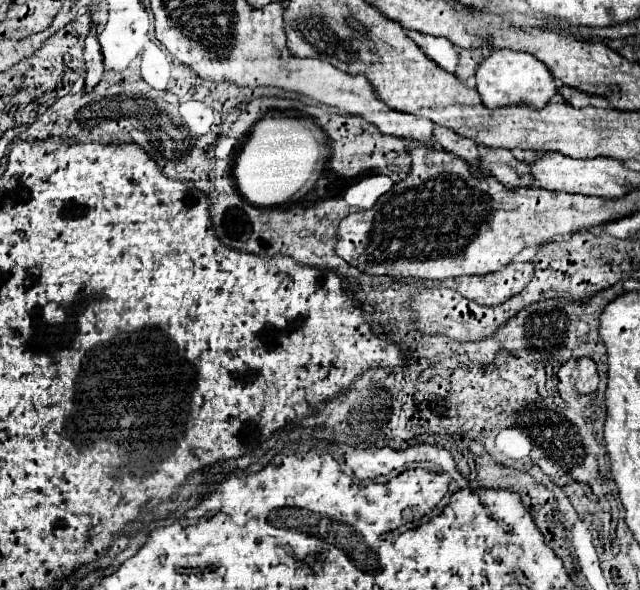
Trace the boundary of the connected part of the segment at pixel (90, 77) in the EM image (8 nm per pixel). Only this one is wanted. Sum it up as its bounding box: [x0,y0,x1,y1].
[85,28,103,90]

